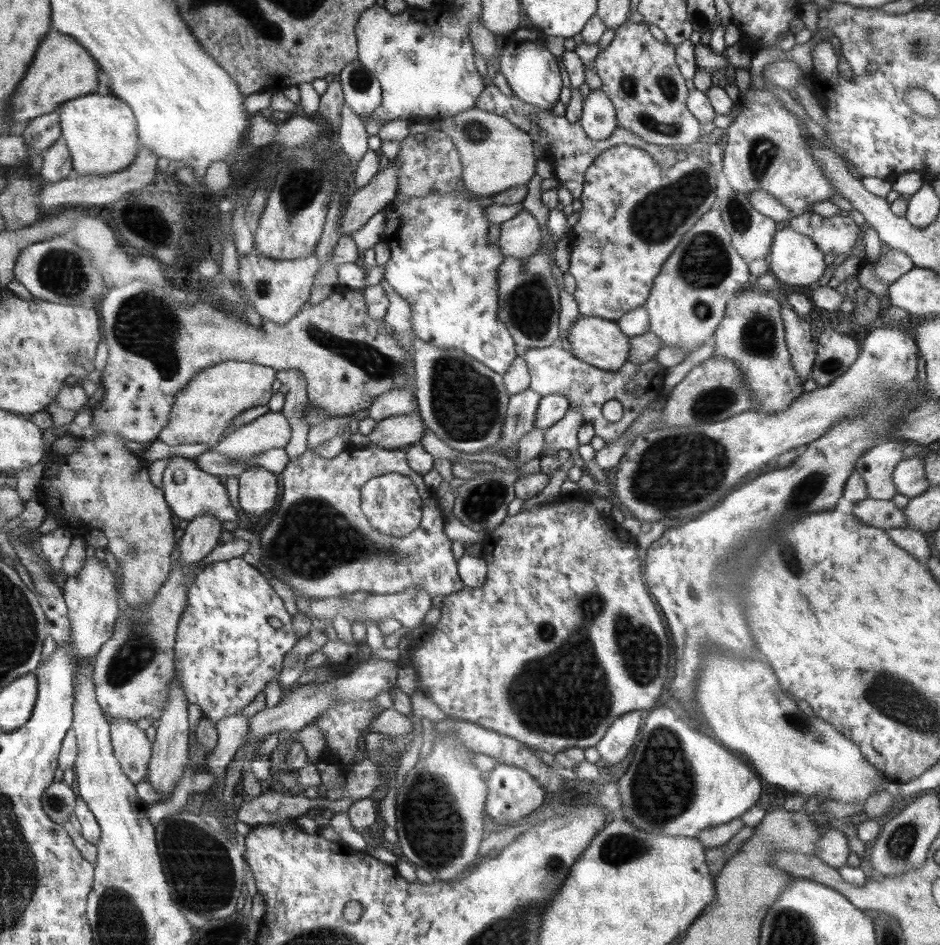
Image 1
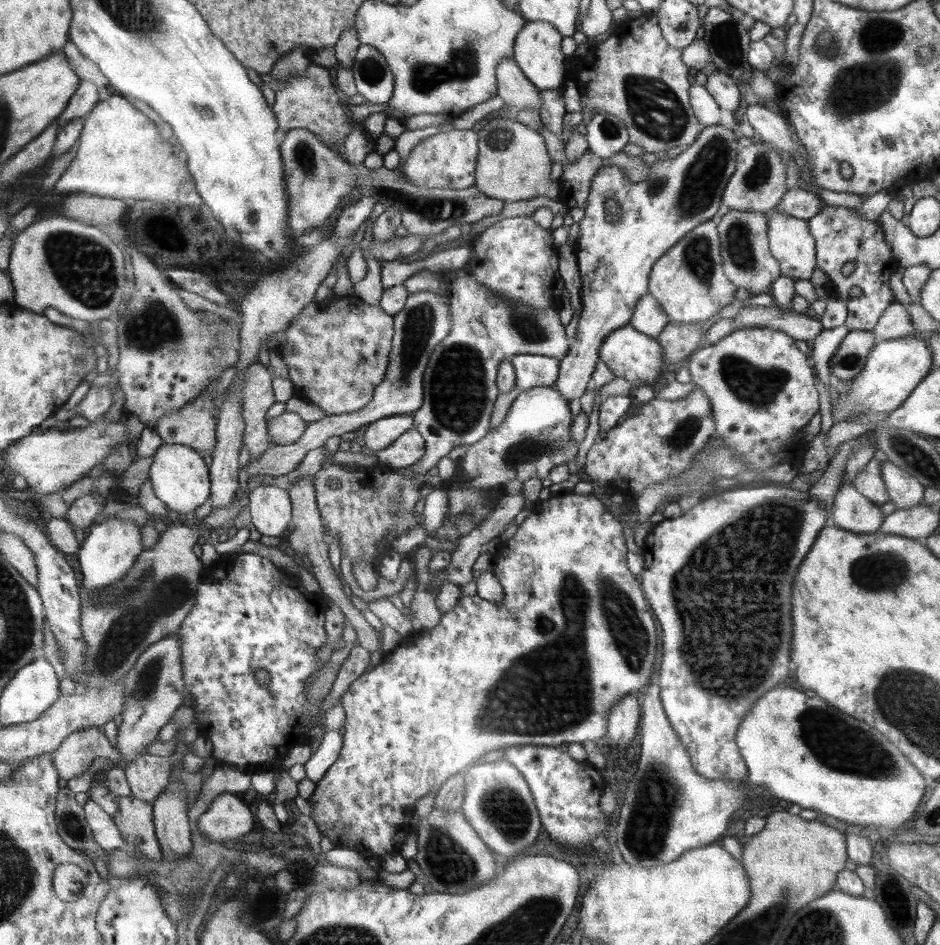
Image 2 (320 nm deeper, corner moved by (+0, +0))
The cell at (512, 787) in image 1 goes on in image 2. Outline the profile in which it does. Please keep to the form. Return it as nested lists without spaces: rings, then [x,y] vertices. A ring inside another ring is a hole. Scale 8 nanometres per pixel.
[[[503,758],[473,765],[464,773],[465,796],[461,811],[487,847],[500,856],[516,858],[524,848],[532,846],[542,826],[523,775]]]

